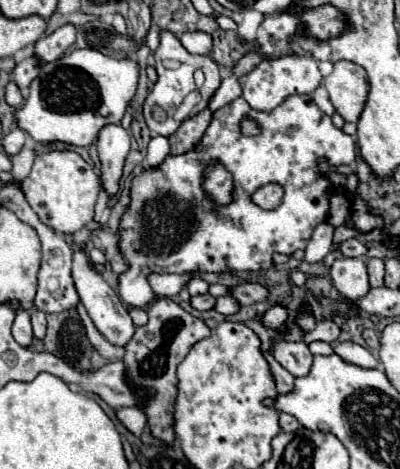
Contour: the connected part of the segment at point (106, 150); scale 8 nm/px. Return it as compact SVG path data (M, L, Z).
M106 124L96 136L98 156L102 164L104 188L108 194L118 192L118 180L122 176L122 166L126 154L130 152L130 134L120 124Z

